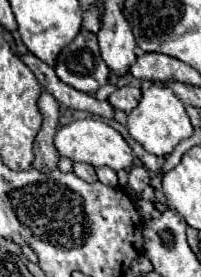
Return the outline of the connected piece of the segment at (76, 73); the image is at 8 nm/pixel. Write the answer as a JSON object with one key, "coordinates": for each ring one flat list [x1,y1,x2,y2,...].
{"coordinates":[[81,30,75,40,63,48,55,62,55,74,61,82,89,94,107,84,109,72,109,66,99,54,97,36,89,30]]}

